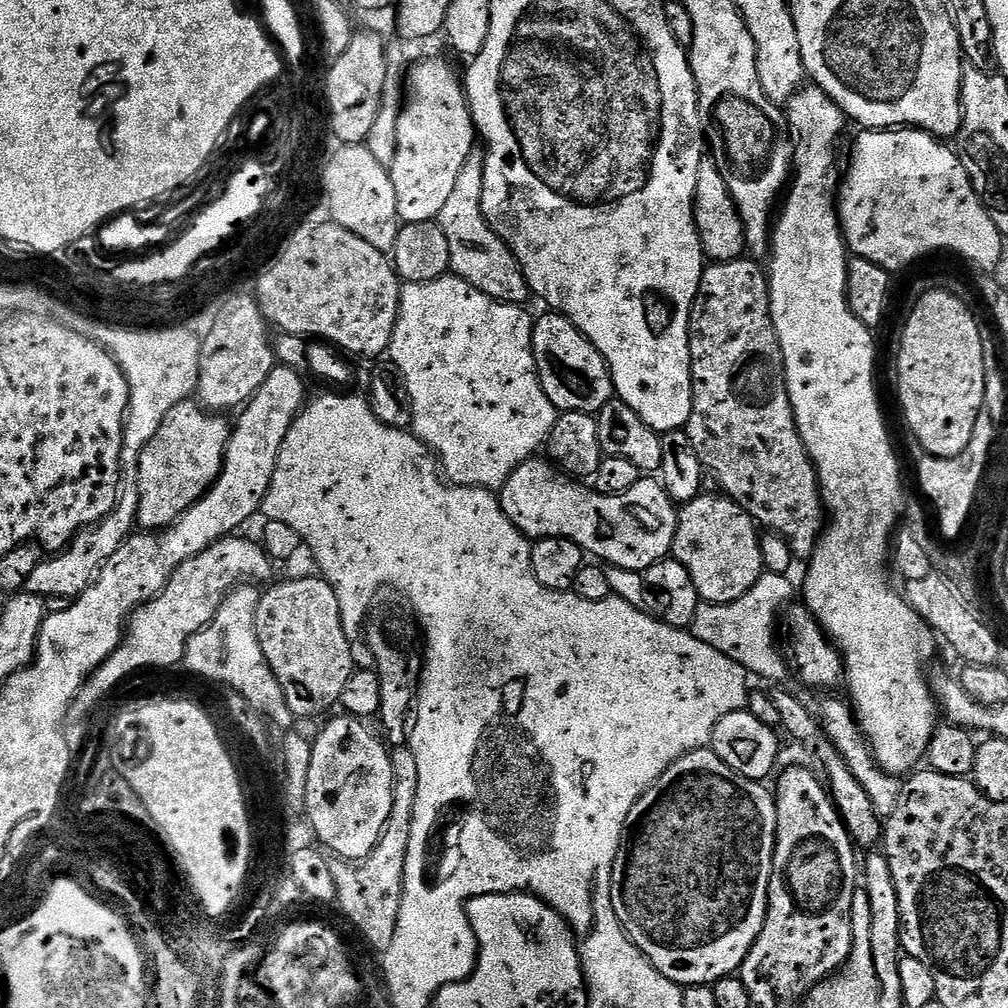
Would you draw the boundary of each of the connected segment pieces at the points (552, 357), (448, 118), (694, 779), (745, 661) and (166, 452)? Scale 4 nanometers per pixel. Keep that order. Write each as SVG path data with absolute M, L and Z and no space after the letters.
M545 311L545 316L536 316L532 325L532 353L538 370L538 378L542 382L542 390L546 390L546 398L560 412L590 412L599 414L602 406L614 399L612 375L608 363L598 354L598 350L585 336L559 312Z
M432 56L429 60L420 60L408 72L408 101L404 104L404 109L400 112L400 117L396 120L396 157L393 158L392 164L390 160L390 171L392 181L394 182L394 198L398 198L398 214L404 224L417 224L418 222L426 222L427 220L435 221L440 215L442 206L446 206L446 202L450 198L450 193L454 191L454 182L458 182L458 174L462 174L462 166L466 162L466 158L474 151L472 144L478 140L478 133L475 124L472 123L472 111L468 109L468 94L464 91L461 73L455 72L450 65L438 57Z
M700 748L697 752L687 752L681 760L675 760L674 763L666 769L660 777L658 777L652 785L646 790L646 794L642 794L642 798L638 798L638 802L634 802L634 806L630 810L630 814L624 823L624 836L620 839L620 849L616 855L614 862L614 870L612 871L612 905L614 906L614 914L618 918L618 922L623 926L624 931L638 947L644 951L644 956L659 972L666 978L670 978L675 984L681 986L711 986L718 980L723 980L726 976L731 976L743 964L744 959L748 957L748 952L754 946L754 942L758 938L758 934L764 925L764 919L768 916L768 887L770 886L770 878L772 877L772 859L774 858L774 850L776 849L776 798L771 791L764 789L765 785L759 780L748 780L744 776L740 776L734 770L730 770L730 766L726 766L726 762L722 762L722 758L718 758L708 748Z
M766 570L754 587L734 602L729 604L700 602L690 627L692 635L706 642L706 646L714 646L718 654L734 658L734 662L738 662L738 666L745 668L753 677L761 676L764 680L773 680L773 685L783 685L788 672L790 676L790 664L785 653L783 656L776 645L776 619L779 618L780 611L782 616L785 609L793 603L792 584L788 579L783 572Z
M191 399L183 400L158 426L158 434L150 438L150 442L140 455L140 469L136 484L140 488L140 501L136 511L136 522L144 530L163 530L175 525L180 515L192 504L197 504L204 493L216 483L224 468L224 455L230 435L230 424L223 420L220 414L209 414L199 403Z

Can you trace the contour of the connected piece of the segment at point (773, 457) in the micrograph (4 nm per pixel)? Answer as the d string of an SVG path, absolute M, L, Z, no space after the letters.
M741 258L721 264L712 262L705 267L702 274L702 282L698 286L698 294L688 323L688 345L692 355L692 413L688 419L686 431L690 442L694 442L694 450L698 450L698 458L704 464L705 469L711 475L713 472L717 482L724 487L721 488L723 495L727 496L729 500L733 500L742 510L746 510L746 514L752 517L761 529L768 528L764 530L781 536L790 546L793 557L797 561L807 562L812 559L812 554L816 551L816 544L820 541L826 527L826 513L820 499L820 479L816 476L816 467L812 465L812 459L809 458L802 438L798 434L794 410L788 397L788 387L784 377L784 359L778 342L778 334L774 330L772 315L770 314L768 278L765 269L760 269L755 263L759 264L752 258Z

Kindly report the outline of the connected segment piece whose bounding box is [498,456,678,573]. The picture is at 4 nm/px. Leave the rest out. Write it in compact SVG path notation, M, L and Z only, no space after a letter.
M535 456L514 470L498 495L503 513L527 538L564 537L611 567L644 573L671 553L678 510L657 479L641 477L622 495L603 495L582 484Z

